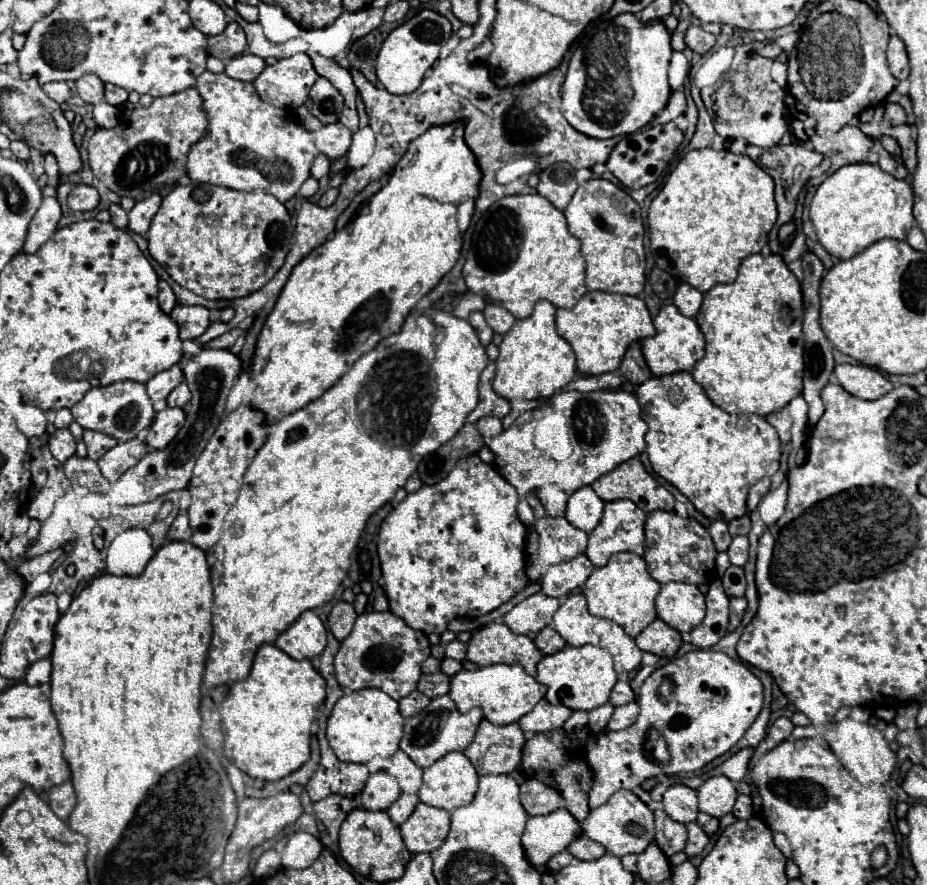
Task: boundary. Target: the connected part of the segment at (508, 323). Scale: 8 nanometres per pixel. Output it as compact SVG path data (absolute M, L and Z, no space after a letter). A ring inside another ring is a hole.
M488 304L486 310L484 310L484 316L486 316L486 322L488 326L496 332L496 334L506 334L512 326L514 326L514 316L510 312L506 312L504 308L496 306L496 304Z

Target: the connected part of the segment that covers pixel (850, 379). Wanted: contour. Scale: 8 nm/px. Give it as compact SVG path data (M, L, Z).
M836 364L834 374L848 394L864 400L874 400L892 388L880 372L862 364Z

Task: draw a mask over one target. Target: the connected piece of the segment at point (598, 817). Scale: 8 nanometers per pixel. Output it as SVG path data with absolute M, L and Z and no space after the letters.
M618 790L604 806L590 810L582 828L590 840L600 842L614 856L640 854L654 842L654 812L630 790Z

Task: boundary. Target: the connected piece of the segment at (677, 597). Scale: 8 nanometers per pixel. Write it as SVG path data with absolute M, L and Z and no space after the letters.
M670 582L656 596L658 618L678 632L690 632L704 620L706 604L700 590L686 582Z

